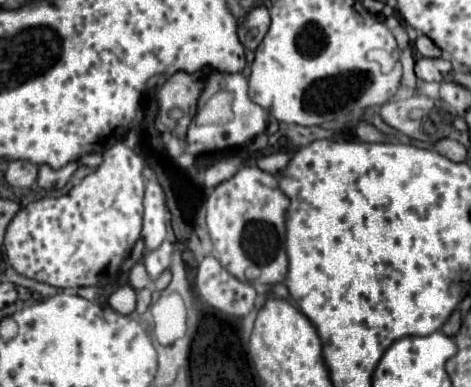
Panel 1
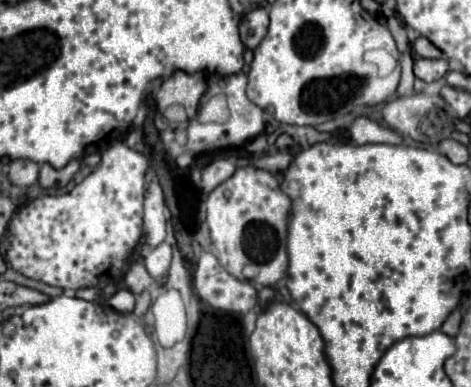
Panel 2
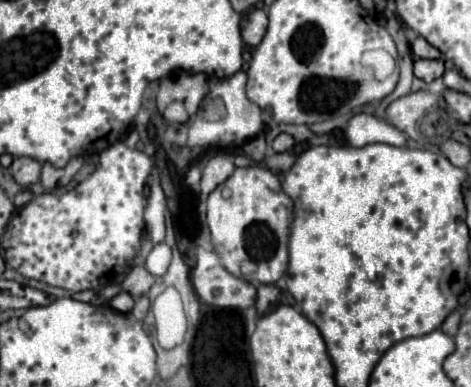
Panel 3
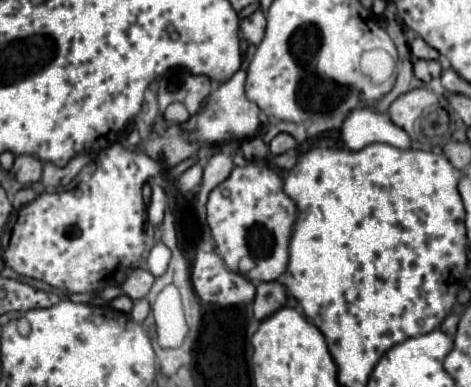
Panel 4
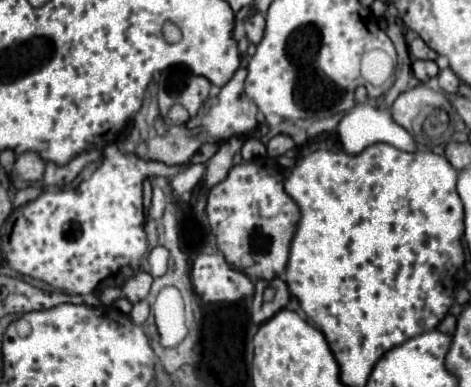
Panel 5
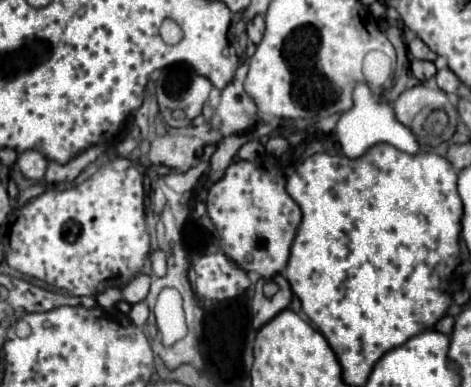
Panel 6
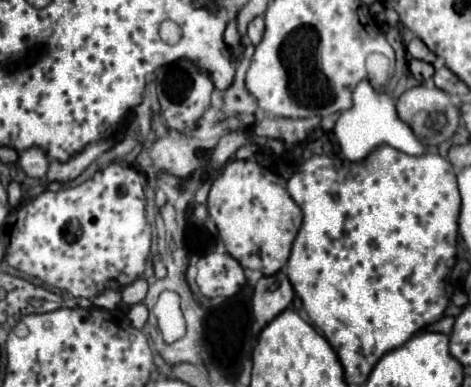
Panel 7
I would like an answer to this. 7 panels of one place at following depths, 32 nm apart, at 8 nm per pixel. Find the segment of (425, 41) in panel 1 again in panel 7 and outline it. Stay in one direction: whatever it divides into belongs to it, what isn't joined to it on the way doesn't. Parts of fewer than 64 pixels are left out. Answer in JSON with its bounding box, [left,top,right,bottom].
[406,38,436,62]

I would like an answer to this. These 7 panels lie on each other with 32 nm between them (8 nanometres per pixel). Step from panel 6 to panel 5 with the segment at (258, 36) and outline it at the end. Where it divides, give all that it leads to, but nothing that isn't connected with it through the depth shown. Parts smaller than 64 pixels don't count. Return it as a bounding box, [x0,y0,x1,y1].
[244,12,264,44]

